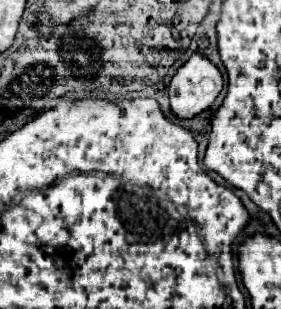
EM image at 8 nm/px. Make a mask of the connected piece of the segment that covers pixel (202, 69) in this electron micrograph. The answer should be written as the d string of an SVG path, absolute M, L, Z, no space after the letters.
M196 50L170 82L170 106L180 118L192 118L208 110L222 90L222 72Z

